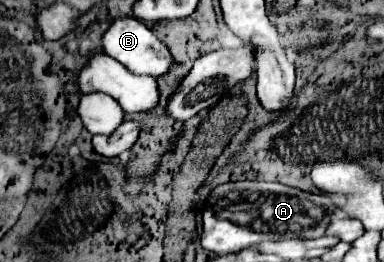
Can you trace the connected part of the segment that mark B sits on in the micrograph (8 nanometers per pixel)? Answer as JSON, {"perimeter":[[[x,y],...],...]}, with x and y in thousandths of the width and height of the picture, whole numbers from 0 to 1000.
{"perimeter":[[[302,65],[281,95],[281,118],[271,118],[271,134],[266,134],[266,187],[276,210],[297,218],[307,240],[333,256],[333,271],[344,271],[354,286],[417,294],[443,263],[443,240],[448,240],[438,179],[427,164],[417,164],[417,149],[396,126],[396,111],[385,111],[370,80],[359,80],[349,65]]]}

